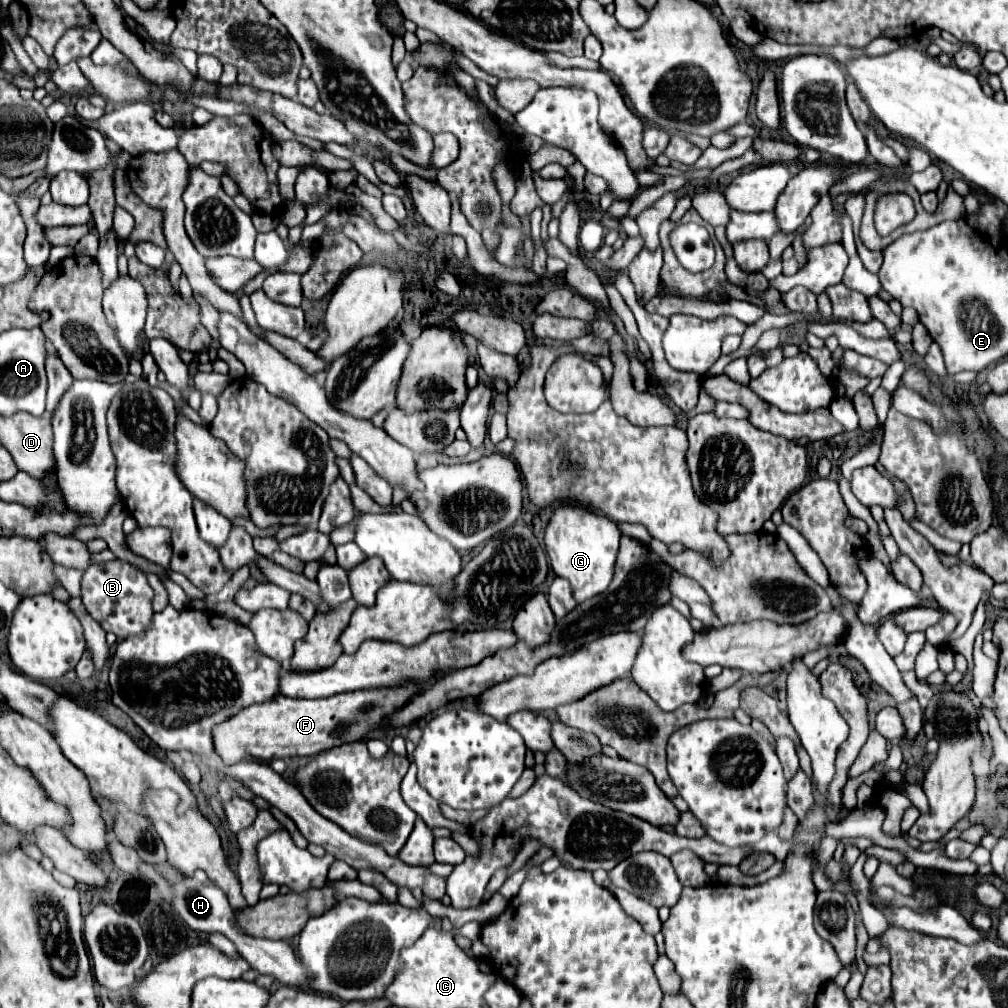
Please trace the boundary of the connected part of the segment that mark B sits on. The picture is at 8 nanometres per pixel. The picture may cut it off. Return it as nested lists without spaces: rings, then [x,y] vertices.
[[[111,560],[91,564],[81,580],[81,598],[83,606],[101,624],[101,628],[105,632],[113,632],[119,640],[149,630],[149,624],[153,622],[153,588],[149,586],[145,572],[129,562]]]

